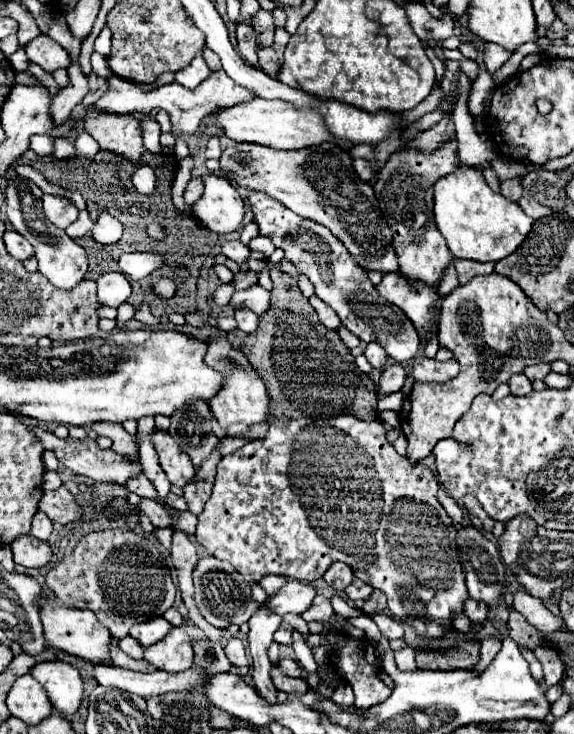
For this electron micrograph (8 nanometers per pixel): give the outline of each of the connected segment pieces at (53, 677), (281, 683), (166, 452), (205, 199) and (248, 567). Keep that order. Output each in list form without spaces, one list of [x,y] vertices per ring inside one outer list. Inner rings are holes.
[[[53,660],[53,662],[41,662],[31,670],[33,678],[43,684],[43,688],[49,694],[49,700],[55,710],[63,714],[75,714],[81,698],[83,698],[83,680],[67,662]]]
[[[271,664],[271,678],[277,690],[287,692],[287,694],[305,694],[307,692],[307,682],[303,678],[289,678],[285,676],[277,664]]]
[[[155,430],[151,442],[159,454],[161,468],[165,470],[169,482],[179,488],[191,482],[191,478],[195,476],[195,468],[191,466],[191,460],[187,458],[187,454],[177,446],[177,442],[163,430]]]
[[[207,174],[203,180],[203,196],[193,204],[195,218],[217,234],[235,232],[241,226],[245,206],[239,192],[229,184],[227,178]]]
[[[291,418],[273,420],[267,438],[249,442],[243,448],[239,448],[235,454],[229,454],[219,462],[213,494],[207,500],[205,510],[199,514],[199,524],[197,524],[197,534],[195,534],[197,542],[203,544],[215,558],[227,560],[229,564],[233,564],[235,570],[251,584],[255,584],[255,580],[261,580],[267,574],[283,574],[283,576],[291,576],[301,582],[305,582],[305,580],[309,582],[309,580],[321,578],[333,562],[343,562],[353,570],[355,578],[367,582],[369,586],[381,590],[387,596],[389,612],[393,614],[395,620],[411,624],[415,630],[419,630],[419,634],[425,634],[427,630],[431,630],[433,622],[449,628],[451,614],[463,612],[463,602],[469,598],[469,594],[467,594],[467,588],[463,582],[463,568],[459,566],[459,552],[453,548],[455,538],[457,538],[457,528],[453,526],[451,518],[447,516],[447,512],[443,510],[443,506],[439,504],[439,500],[435,496],[439,490],[435,474],[429,468],[425,468],[423,464],[411,466],[411,462],[405,456],[399,456],[395,452],[395,448],[387,442],[385,428],[379,420],[373,420],[373,422],[357,420],[357,432],[351,426],[349,426],[349,432],[341,430],[341,454],[331,456],[331,458],[325,456],[325,450],[317,450],[317,446],[301,442],[301,428],[295,428],[295,426],[291,428],[291,422],[293,422]]]

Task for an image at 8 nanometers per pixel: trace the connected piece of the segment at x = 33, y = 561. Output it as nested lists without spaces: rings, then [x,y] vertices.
[[[19,536],[11,542],[13,562],[23,568],[43,568],[51,560],[51,548],[33,536]]]

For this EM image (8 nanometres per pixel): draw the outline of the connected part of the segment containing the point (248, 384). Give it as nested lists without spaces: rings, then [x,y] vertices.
[[[207,338],[207,354],[205,364],[217,372],[223,374],[223,384],[219,392],[209,400],[211,412],[217,418],[217,422],[233,436],[249,430],[253,424],[259,424],[267,418],[269,410],[269,396],[265,390],[263,380],[257,376],[257,372],[251,368],[247,358],[235,350],[225,338]]]

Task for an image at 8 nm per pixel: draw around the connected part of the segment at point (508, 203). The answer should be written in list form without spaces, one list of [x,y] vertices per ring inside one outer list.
[[[459,166],[455,174],[435,184],[435,222],[453,256],[475,262],[499,262],[507,258],[517,250],[533,226],[533,218],[529,218],[515,200],[493,192],[483,172],[469,166]]]

